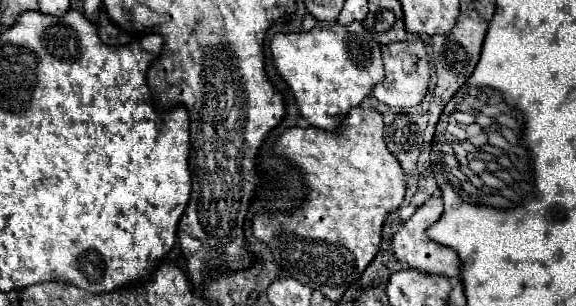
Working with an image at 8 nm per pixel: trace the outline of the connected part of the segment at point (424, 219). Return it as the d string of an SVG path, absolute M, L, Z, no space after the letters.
M437 196L429 198L423 206L419 206L419 210L407 222L403 222L399 232L393 236L393 250L395 250L397 260L401 260L401 264L405 268L417 268L427 274L445 274L449 278L457 278L461 274L459 254L447 246L441 246L441 244L429 240L425 234L425 230L431 224L435 224L441 218L441 214L443 214L443 200Z

